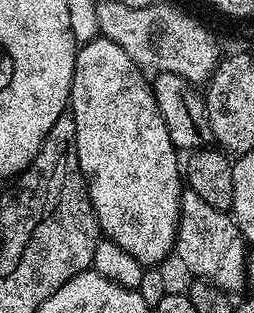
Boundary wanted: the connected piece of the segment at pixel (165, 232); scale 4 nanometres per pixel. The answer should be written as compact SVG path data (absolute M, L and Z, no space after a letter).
M97 38L83 43L74 59L68 111L76 122L76 154L101 235L116 242L120 250L128 250L136 262L158 266L176 248L184 172L180 167L179 149L175 148L172 138L168 138L168 126L156 106L147 73L116 42Z

